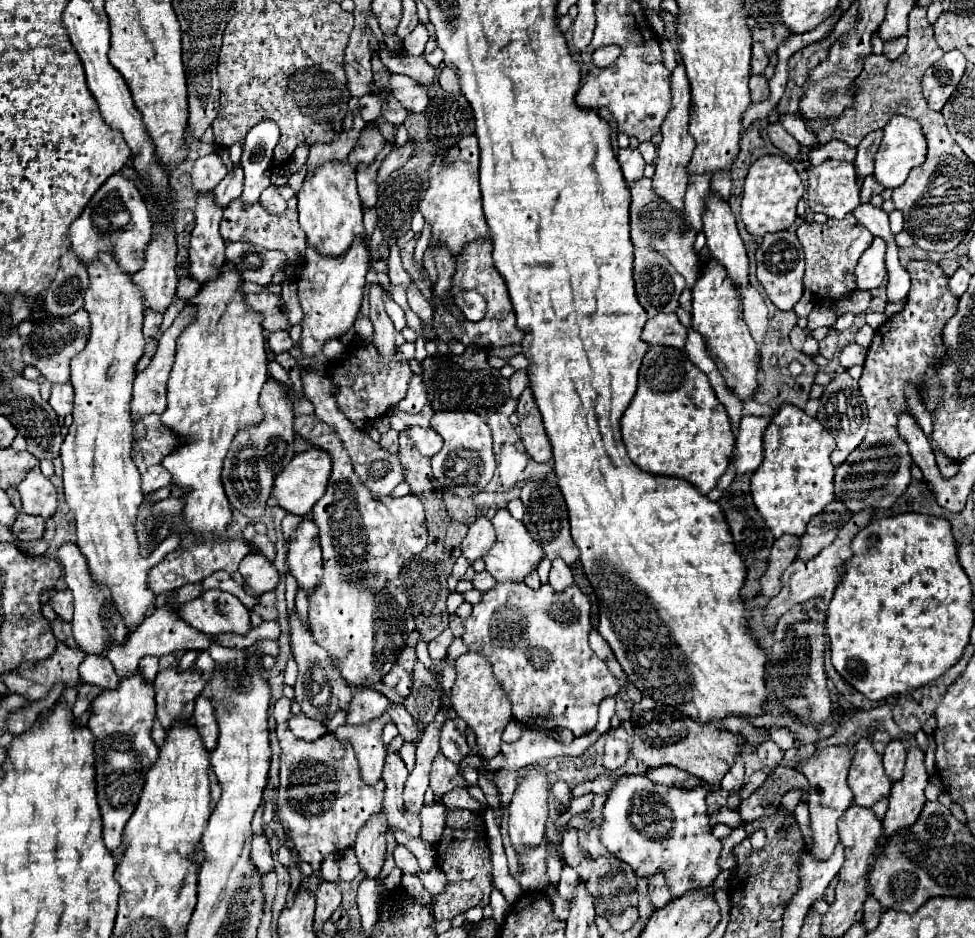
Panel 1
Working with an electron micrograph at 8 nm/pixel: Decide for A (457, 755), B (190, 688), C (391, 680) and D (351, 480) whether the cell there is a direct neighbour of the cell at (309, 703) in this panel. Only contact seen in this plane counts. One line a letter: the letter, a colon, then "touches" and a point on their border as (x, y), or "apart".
A: apart
B: apart
C: apart
D: touches (330, 655)

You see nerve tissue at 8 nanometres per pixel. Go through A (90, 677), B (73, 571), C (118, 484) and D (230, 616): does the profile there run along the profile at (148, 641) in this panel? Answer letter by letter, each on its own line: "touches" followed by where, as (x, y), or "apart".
A: touches (113, 666)
B: touches (119, 644)
C: touches (166, 608)
D: touches (192, 626)

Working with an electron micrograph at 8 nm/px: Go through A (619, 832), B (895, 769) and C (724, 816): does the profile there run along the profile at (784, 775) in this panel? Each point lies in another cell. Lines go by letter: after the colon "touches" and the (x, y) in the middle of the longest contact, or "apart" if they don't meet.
A: apart
B: apart
C: touches (740, 816)

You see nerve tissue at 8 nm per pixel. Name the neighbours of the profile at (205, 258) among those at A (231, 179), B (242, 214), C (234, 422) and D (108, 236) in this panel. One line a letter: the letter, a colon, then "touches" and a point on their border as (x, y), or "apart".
A: touches (215, 200)
B: touches (219, 226)
C: touches (214, 276)
D: apart

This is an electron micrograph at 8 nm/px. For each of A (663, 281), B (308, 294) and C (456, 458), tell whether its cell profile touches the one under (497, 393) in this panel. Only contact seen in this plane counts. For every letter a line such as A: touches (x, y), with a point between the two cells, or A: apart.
A: apart
B: apart
C: touches (457, 409)

